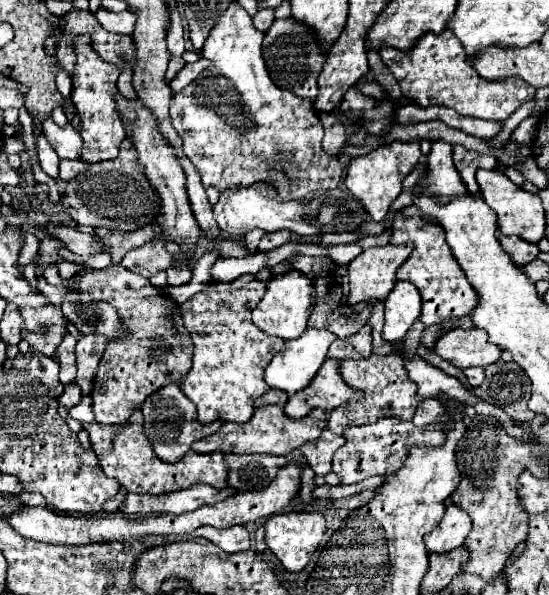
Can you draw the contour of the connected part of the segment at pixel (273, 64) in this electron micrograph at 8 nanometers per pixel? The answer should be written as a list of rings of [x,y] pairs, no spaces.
[[[276,19],[264,35],[264,59],[272,81],[280,89],[292,91],[294,95],[308,99],[314,99],[318,95],[316,79],[322,71],[326,55],[320,51],[320,45],[316,43],[312,29],[308,29],[302,23],[296,23],[294,19]]]

